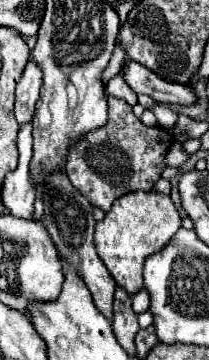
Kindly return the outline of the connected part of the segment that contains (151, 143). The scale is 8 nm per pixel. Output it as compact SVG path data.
M107 96L107 104L109 122L87 134L81 144L71 148L65 164L67 178L87 200L117 200L127 192L149 192L165 168L165 154L173 140L167 130L149 128L135 118L125 100Z

